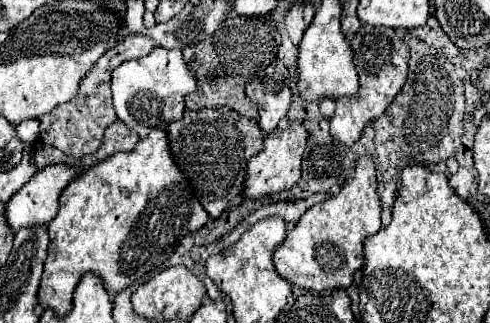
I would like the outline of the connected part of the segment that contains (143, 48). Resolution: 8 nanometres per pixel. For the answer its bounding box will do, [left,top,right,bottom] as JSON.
[40,35,158,159]

